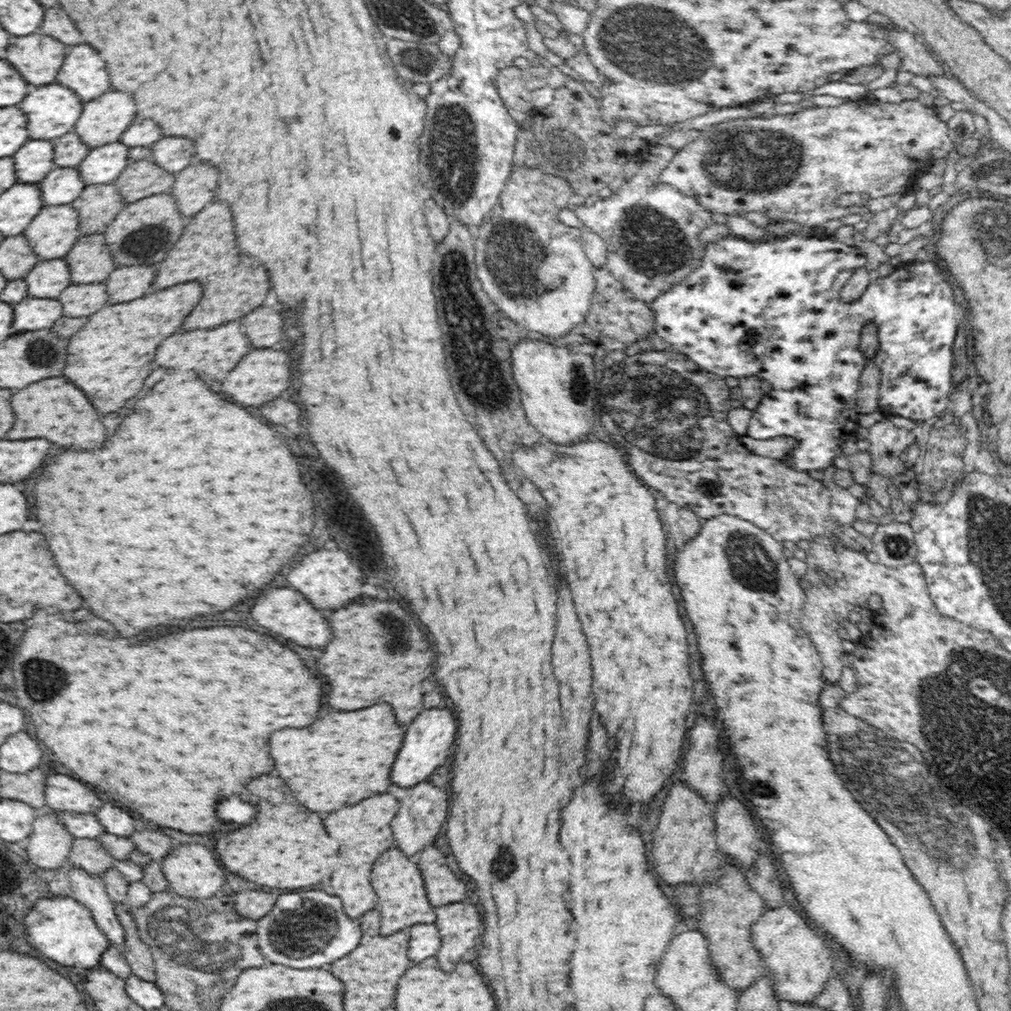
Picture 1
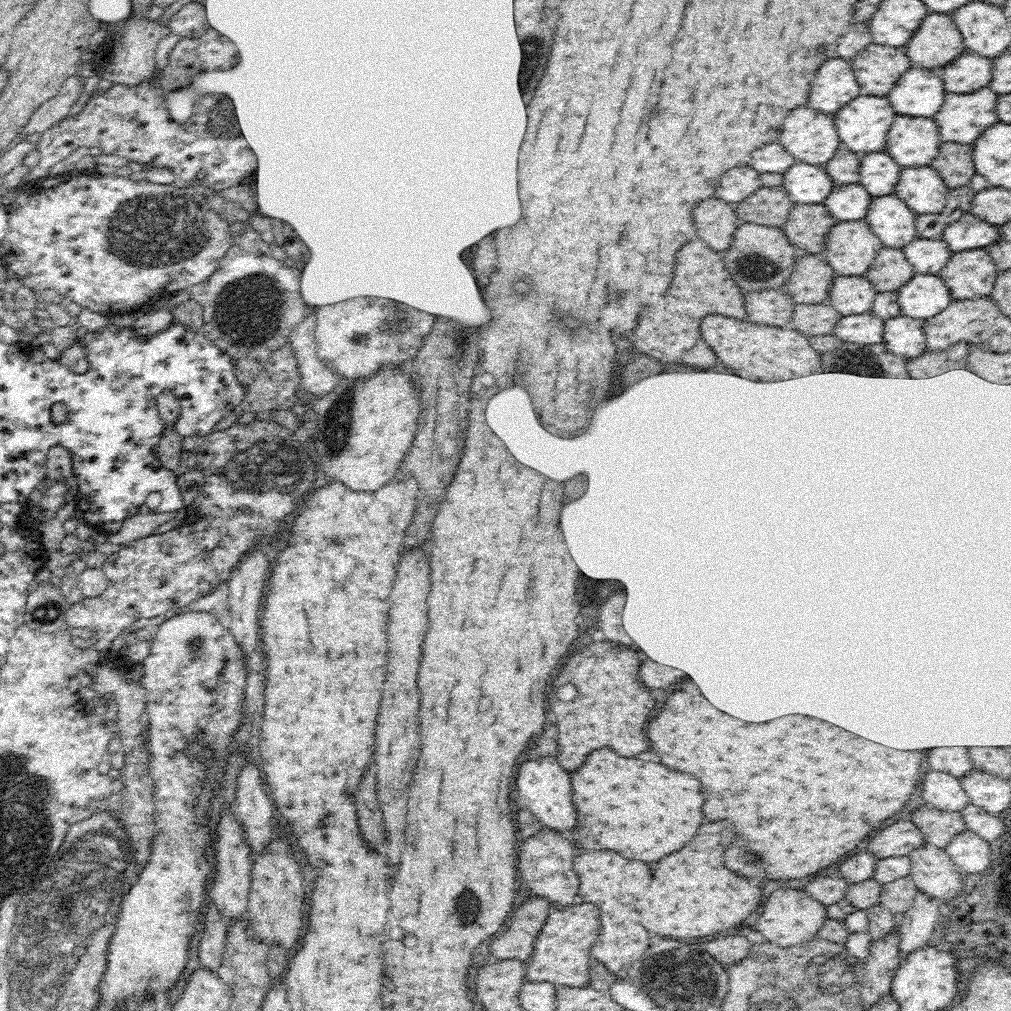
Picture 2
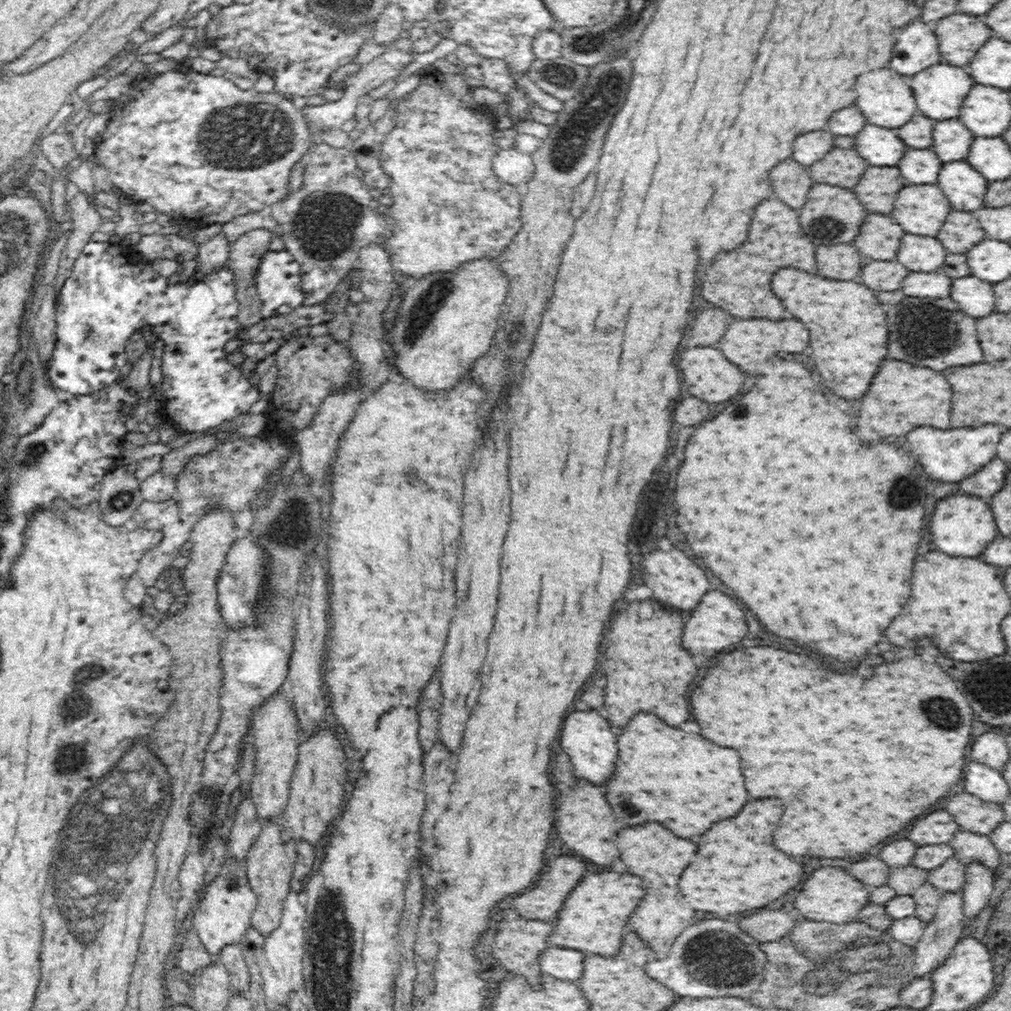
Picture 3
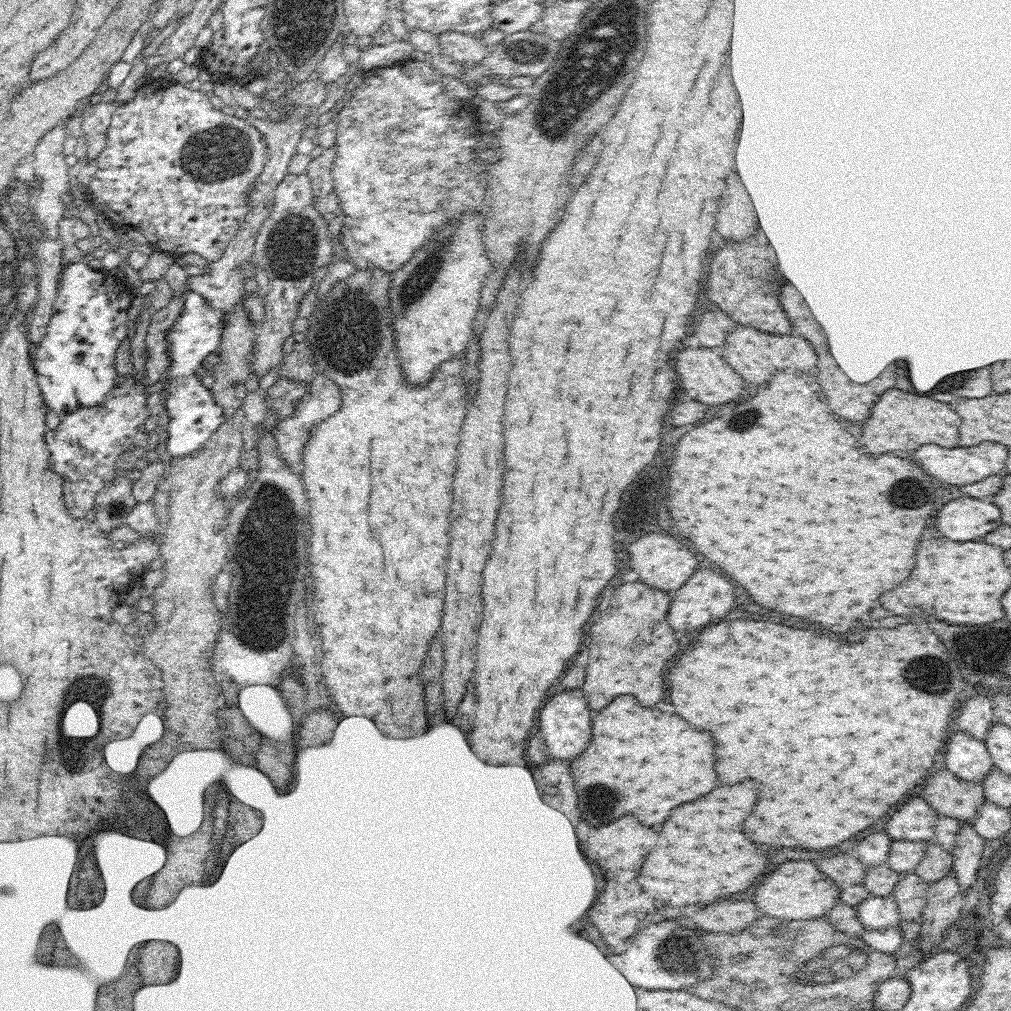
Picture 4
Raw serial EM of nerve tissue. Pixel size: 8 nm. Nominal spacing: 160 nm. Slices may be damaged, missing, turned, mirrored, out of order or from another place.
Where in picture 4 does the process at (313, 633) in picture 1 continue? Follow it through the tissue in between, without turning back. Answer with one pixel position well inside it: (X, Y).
(705, 597)

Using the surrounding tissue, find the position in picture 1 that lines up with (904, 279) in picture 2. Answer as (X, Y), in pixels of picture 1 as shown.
(5, 265)

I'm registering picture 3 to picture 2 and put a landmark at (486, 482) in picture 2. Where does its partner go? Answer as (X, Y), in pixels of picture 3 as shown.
(556, 418)

